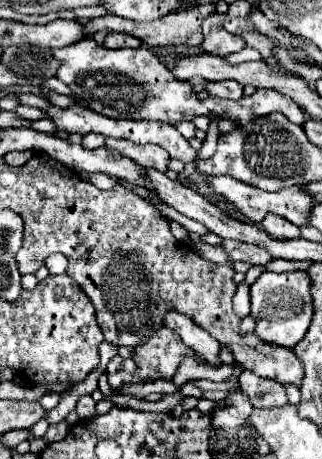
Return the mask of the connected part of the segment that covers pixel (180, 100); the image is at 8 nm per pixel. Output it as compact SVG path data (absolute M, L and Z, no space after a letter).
M84 38L78 44L56 48L52 52L62 62L58 78L68 84L80 98L84 98L92 110L108 118L160 120L164 124L176 126L182 120L194 120L194 116L214 116L220 120L234 120L236 124L244 126L258 116L278 110L284 112L284 116L288 116L288 120L294 124L304 124L306 120L306 112L294 100L288 100L288 96L266 88L258 88L254 94L242 96L240 100L222 100L212 96L200 100L192 86L186 80L174 78L174 74L146 46L136 50L110 50L106 46L98 46L92 38Z

